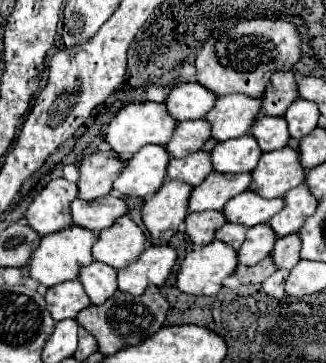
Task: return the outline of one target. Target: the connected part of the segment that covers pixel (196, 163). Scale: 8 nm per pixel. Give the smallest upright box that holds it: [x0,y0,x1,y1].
[166,152,212,186]

